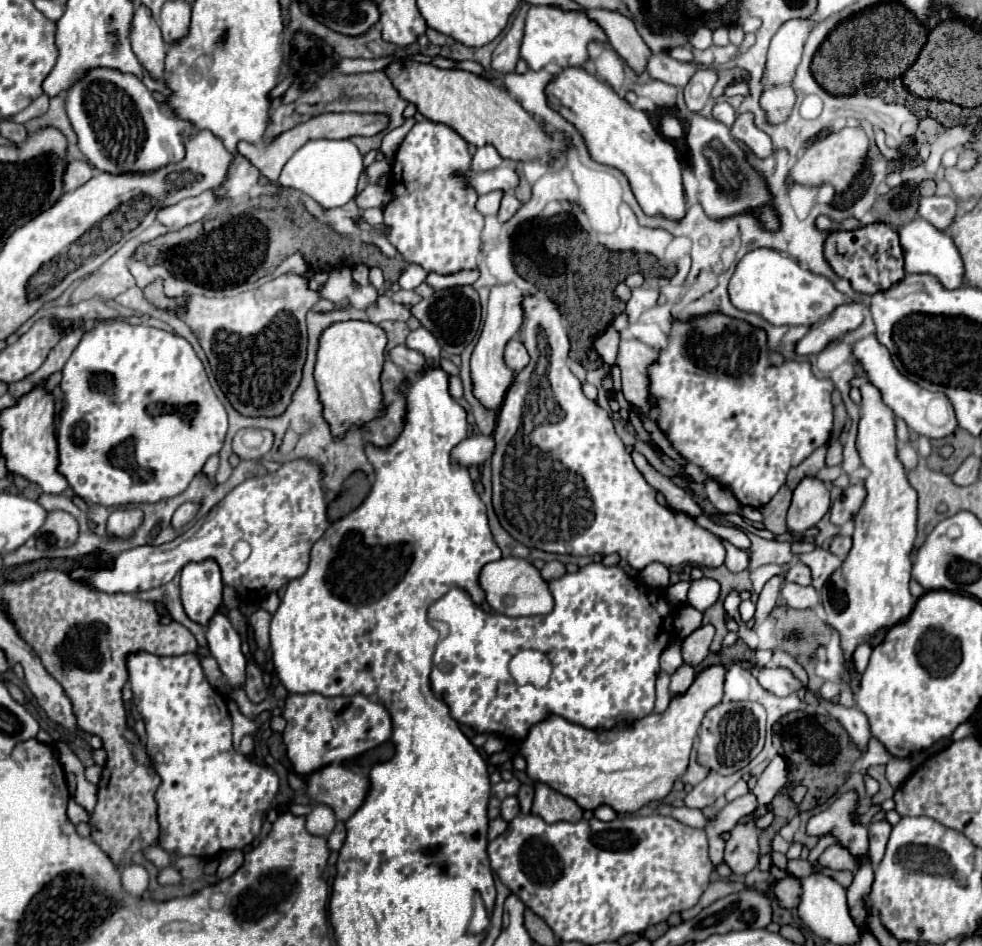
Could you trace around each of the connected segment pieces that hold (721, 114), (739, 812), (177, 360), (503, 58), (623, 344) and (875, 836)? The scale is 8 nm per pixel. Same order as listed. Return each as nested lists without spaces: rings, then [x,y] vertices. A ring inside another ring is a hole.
[[[716,103],[714,105],[714,109],[712,109],[712,117],[716,119],[716,121],[720,121],[720,123],[724,123],[726,127],[732,127],[732,123],[734,123],[734,117],[736,117],[736,111],[732,109],[732,105],[730,103]]]
[[[742,795],[734,801],[730,801],[724,809],[720,809],[716,813],[714,819],[708,819],[704,831],[708,835],[708,843],[710,843],[710,859],[714,865],[722,863],[722,853],[724,853],[724,839],[722,833],[728,833],[736,827],[736,823],[750,815],[754,811],[754,795]]]
[[[126,321],[96,323],[92,329],[88,329],[84,333],[78,347],[72,351],[70,359],[66,361],[66,365],[62,369],[60,389],[62,389],[62,411],[60,411],[60,423],[58,423],[58,453],[60,453],[58,469],[68,479],[68,485],[76,491],[76,495],[80,495],[82,499],[88,499],[96,505],[156,503],[160,499],[180,495],[190,485],[194,475],[202,471],[206,459],[210,455],[216,455],[222,449],[222,443],[224,443],[224,437],[228,431],[228,415],[226,415],[222,403],[218,401],[218,397],[214,395],[214,391],[208,383],[208,377],[206,377],[204,365],[198,359],[198,355],[194,353],[194,349],[190,347],[190,343],[178,335],[172,335],[172,333],[166,333],[162,329],[154,329],[148,325],[130,325]],[[182,407],[190,407],[190,413],[182,415],[180,413]]]
[[[514,19],[512,29],[504,35],[500,45],[496,47],[492,55],[492,69],[498,73],[512,73],[518,61],[518,41],[522,39],[522,21]]]
[[[620,339],[616,365],[620,367],[620,373],[622,373],[622,393],[628,403],[640,407],[646,415],[650,415],[650,409],[646,409],[646,365],[650,365],[650,361],[654,361],[654,357],[658,357],[658,351],[654,347],[642,343],[638,339]]]
[[[876,821],[870,825],[870,861],[874,867],[878,867],[878,863],[884,857],[890,831],[892,831],[892,825],[888,821]]]

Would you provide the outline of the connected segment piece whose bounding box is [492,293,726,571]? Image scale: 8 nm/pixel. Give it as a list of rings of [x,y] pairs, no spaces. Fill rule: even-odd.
[[[538,293],[526,301],[526,317],[518,339],[526,345],[530,363],[516,375],[500,407],[498,419],[506,425],[506,431],[496,439],[498,449],[492,457],[492,503],[500,525],[526,547],[570,555],[618,553],[630,567],[640,571],[654,561],[666,567],[682,563],[720,567],[726,557],[722,539],[696,525],[686,513],[678,513],[656,501],[656,489],[646,483],[644,475],[632,463],[630,453],[614,431],[610,415],[582,393],[582,383],[568,369],[568,331],[562,325],[558,307],[546,295]]]

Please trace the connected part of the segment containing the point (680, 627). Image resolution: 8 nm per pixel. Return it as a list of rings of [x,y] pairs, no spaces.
[[[682,607],[673,622],[679,638],[684,639],[702,625],[704,613],[694,607]]]

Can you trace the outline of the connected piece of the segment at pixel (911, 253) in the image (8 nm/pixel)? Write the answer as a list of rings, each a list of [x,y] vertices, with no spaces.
[[[916,217],[910,223],[898,227],[900,245],[904,251],[904,271],[906,273],[928,273],[934,275],[946,289],[956,289],[964,281],[964,265],[960,253],[946,231],[938,231],[926,219]]]

